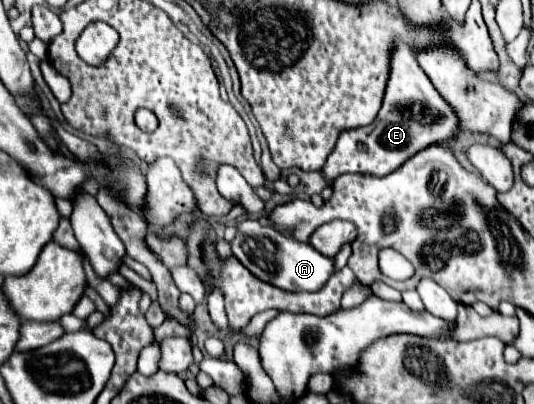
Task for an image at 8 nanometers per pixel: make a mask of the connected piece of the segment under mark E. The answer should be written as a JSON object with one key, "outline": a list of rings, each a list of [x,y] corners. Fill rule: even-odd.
{"outline":[[[395,37],[389,61],[389,81],[379,115],[369,127],[359,127],[341,133],[333,153],[329,155],[323,167],[323,173],[331,181],[343,173],[367,173],[377,177],[389,175],[417,151],[453,137],[455,129],[457,117],[453,109],[435,91],[429,77],[417,65],[411,49],[399,37]]]}

